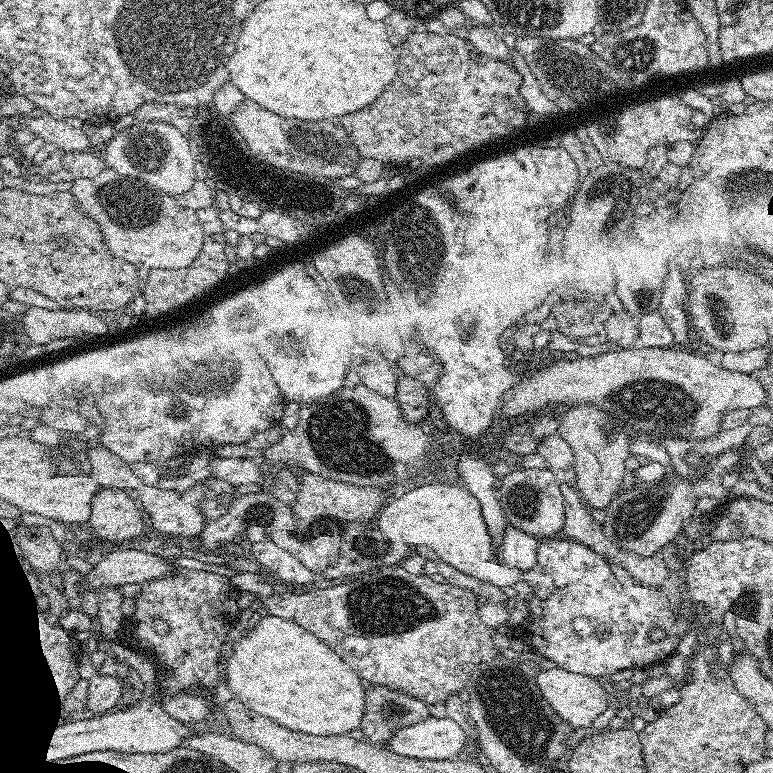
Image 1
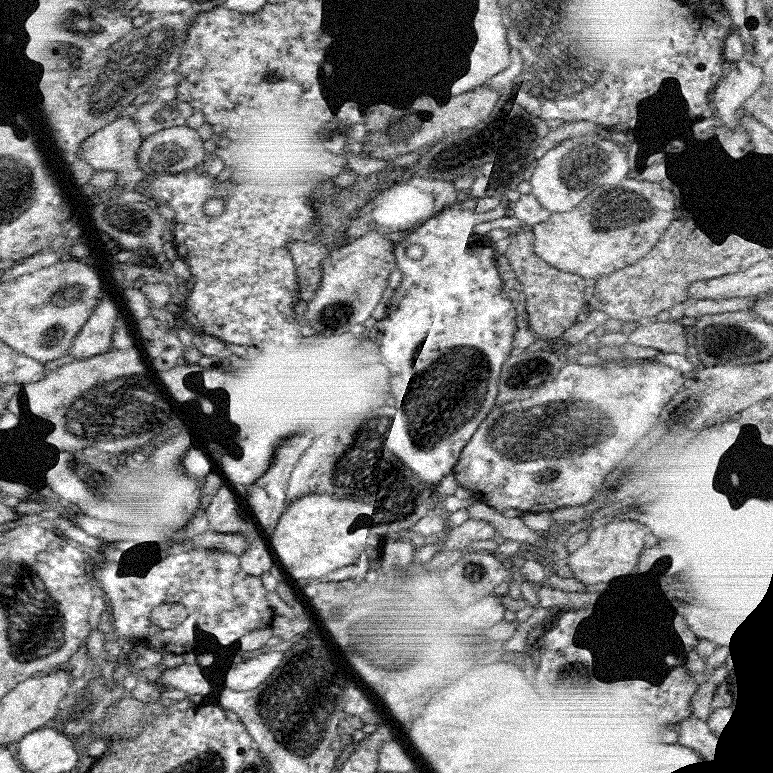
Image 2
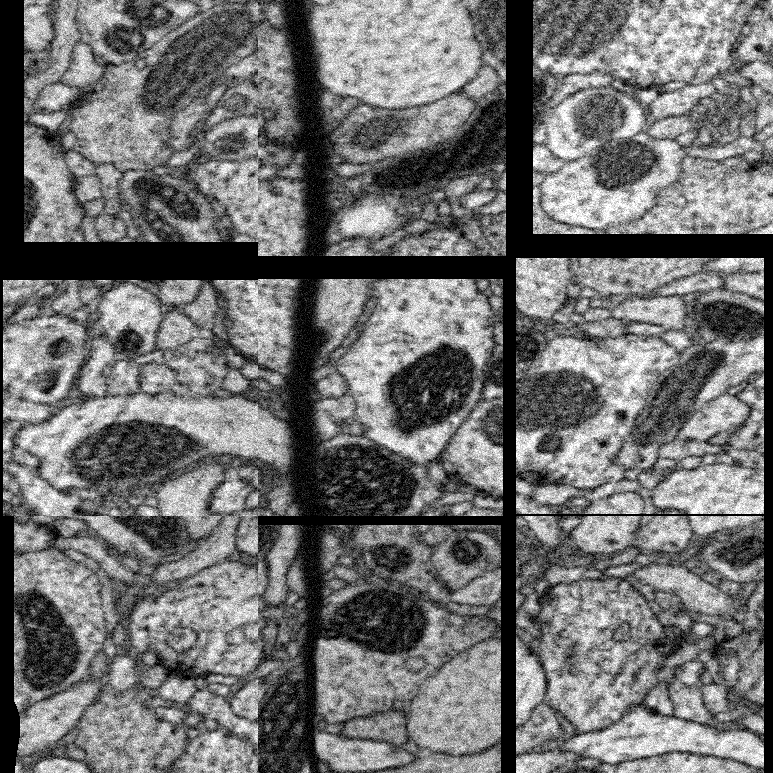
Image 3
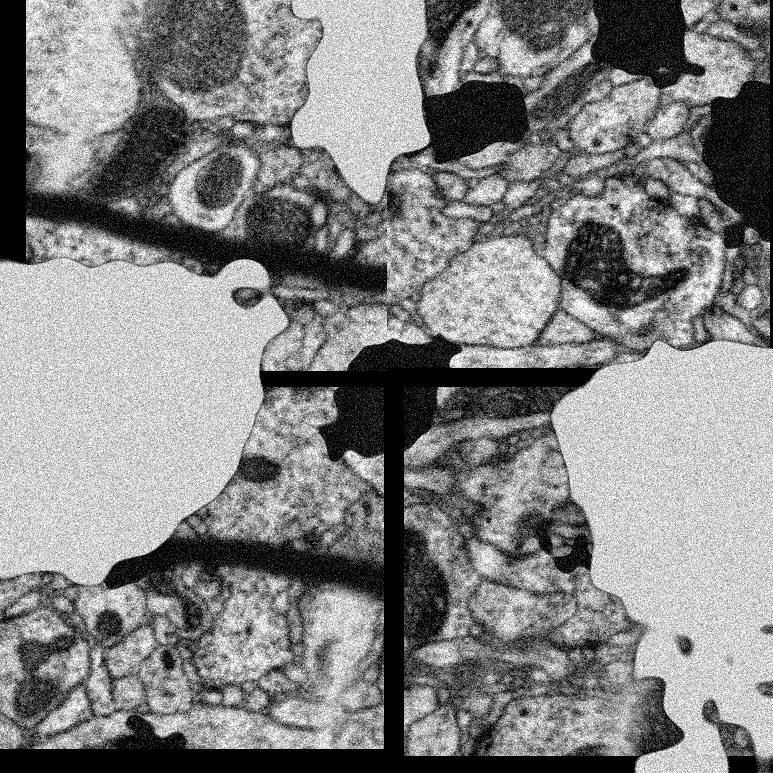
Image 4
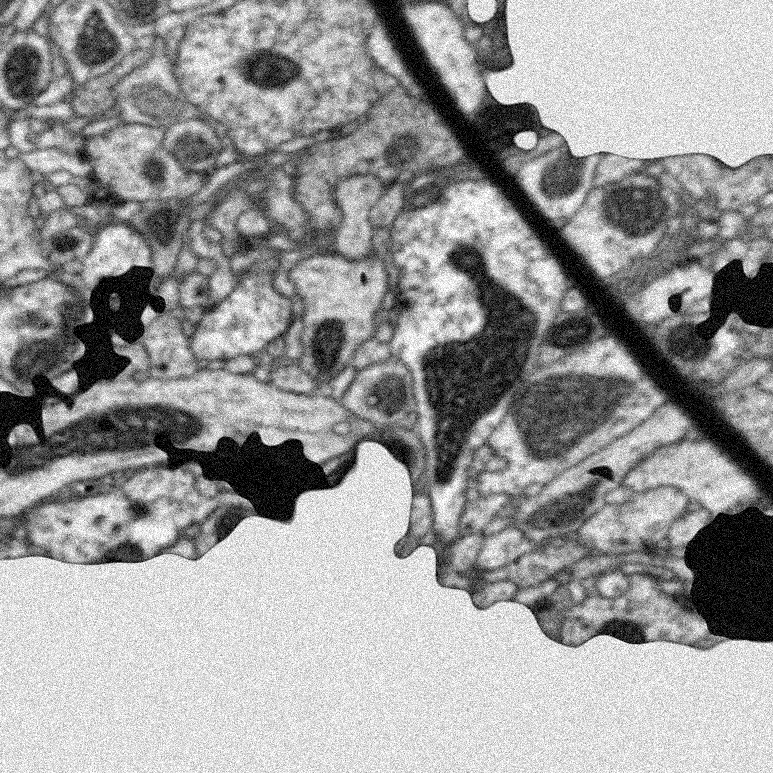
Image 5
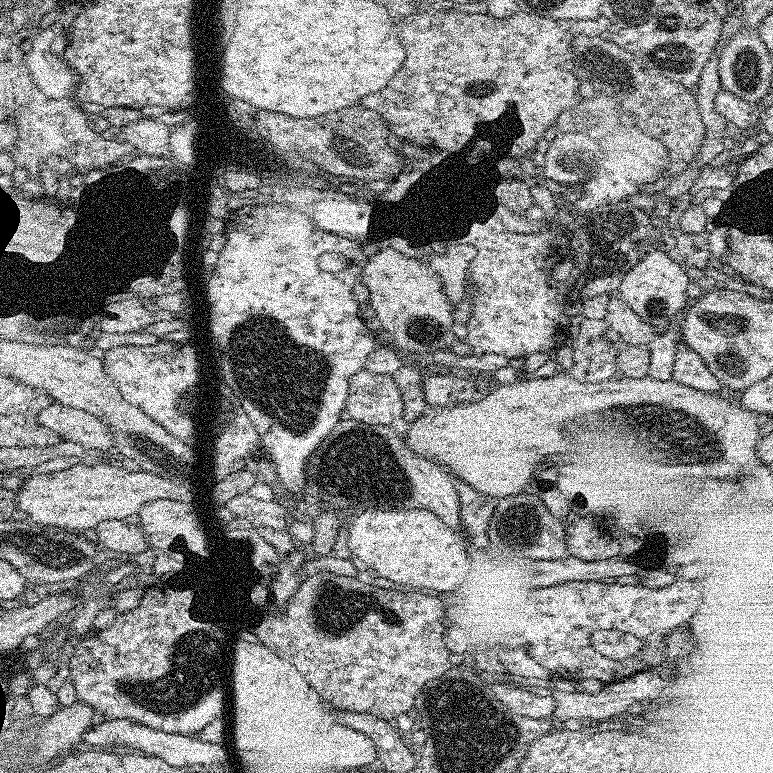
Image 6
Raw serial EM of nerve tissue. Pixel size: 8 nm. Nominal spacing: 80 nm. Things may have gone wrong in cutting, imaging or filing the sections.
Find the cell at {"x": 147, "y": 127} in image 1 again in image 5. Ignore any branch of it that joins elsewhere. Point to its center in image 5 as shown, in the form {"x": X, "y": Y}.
{"x": 554, "y": 186}

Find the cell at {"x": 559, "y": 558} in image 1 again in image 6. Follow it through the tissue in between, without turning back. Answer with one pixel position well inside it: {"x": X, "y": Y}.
{"x": 553, "y": 627}

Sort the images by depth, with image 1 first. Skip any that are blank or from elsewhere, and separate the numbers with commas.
1, 3, 2, 6, 4, 5

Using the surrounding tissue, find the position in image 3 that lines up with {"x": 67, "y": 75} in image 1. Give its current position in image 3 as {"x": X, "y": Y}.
{"x": 683, "y": 38}

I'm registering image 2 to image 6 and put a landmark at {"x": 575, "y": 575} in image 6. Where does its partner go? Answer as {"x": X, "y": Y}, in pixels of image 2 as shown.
{"x": 198, "y": 550}

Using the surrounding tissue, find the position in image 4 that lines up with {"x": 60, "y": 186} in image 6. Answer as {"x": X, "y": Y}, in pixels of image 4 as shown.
{"x": 361, "y": 208}

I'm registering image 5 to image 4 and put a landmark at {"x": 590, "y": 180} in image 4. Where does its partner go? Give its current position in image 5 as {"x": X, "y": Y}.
{"x": 610, "y": 578}

